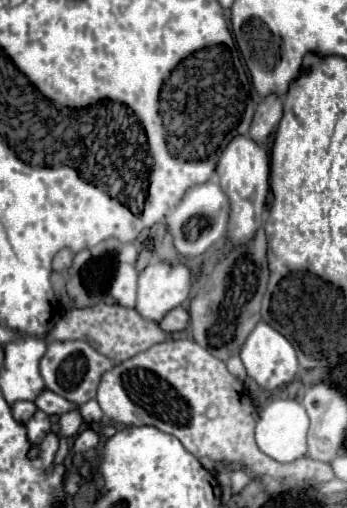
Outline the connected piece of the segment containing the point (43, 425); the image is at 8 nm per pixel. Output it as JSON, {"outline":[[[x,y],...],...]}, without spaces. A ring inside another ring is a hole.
{"outline":[[[37,411],[29,423],[25,425],[27,427],[27,437],[31,441],[31,453],[29,457],[37,457],[39,455],[39,445],[41,441],[45,439],[45,435],[51,431],[51,421],[49,421],[49,415],[43,413],[43,411]]]}

